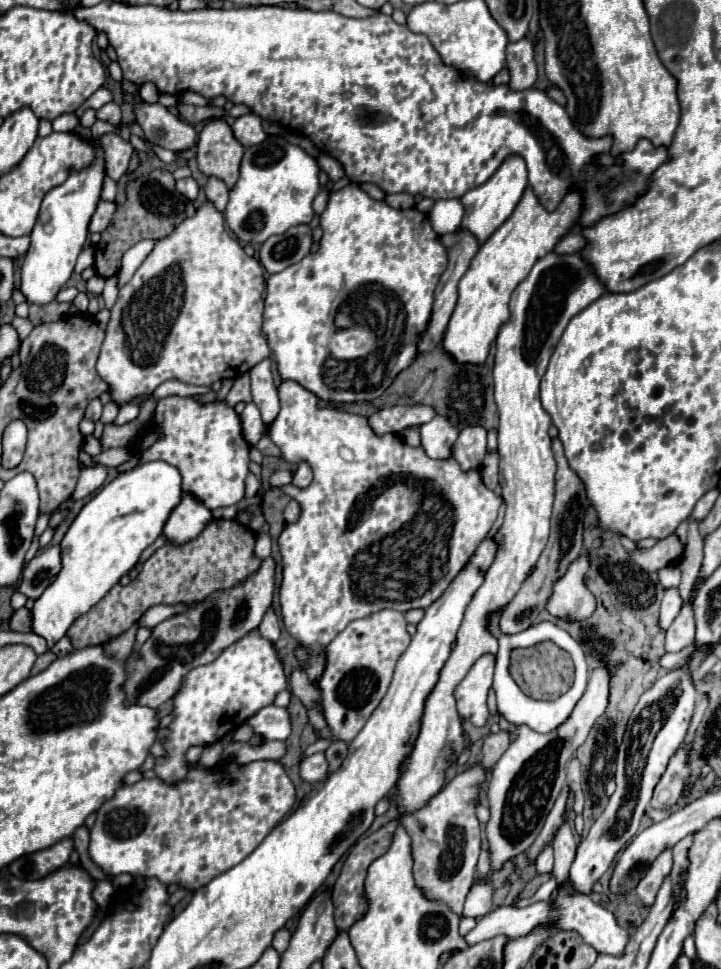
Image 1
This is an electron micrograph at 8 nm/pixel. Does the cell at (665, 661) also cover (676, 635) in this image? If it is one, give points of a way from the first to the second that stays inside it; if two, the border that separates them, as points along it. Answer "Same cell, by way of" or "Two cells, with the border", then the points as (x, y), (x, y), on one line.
Two cells, with the border (665, 652), (679, 653), (680, 651), (683, 651), (685, 648), (693, 646)

